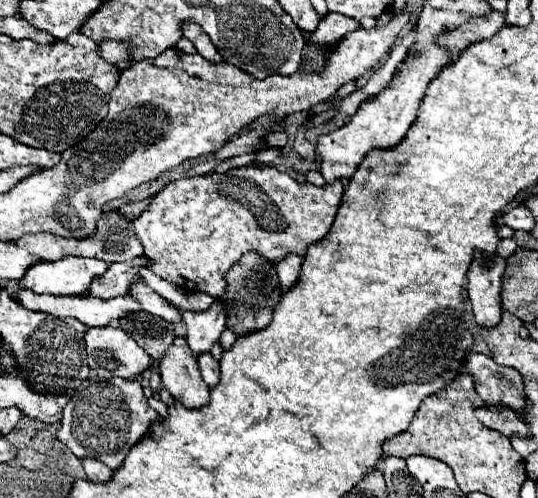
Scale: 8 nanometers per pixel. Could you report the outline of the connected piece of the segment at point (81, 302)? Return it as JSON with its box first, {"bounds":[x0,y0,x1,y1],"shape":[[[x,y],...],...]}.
{"bounds":[16,291,142,327],"shape":[[[18,291],[16,297],[22,307],[30,311],[50,313],[54,317],[72,317],[84,323],[86,327],[106,327],[110,319],[122,319],[128,313],[142,311],[140,303],[130,297],[114,297],[114,299],[98,299],[98,297],[52,297],[52,295],[38,295],[32,291]]]}

